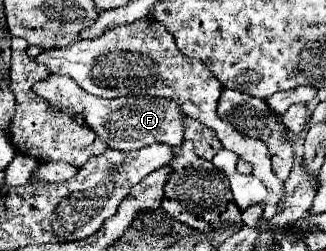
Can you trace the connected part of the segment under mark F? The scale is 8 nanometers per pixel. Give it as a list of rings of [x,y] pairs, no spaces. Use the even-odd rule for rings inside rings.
[[[48,75],[46,79],[38,81],[32,91],[46,99],[54,109],[72,113],[76,121],[82,121],[86,127],[94,129],[94,133],[108,143],[110,149],[118,151],[134,151],[142,149],[152,143],[164,143],[164,145],[182,145],[184,141],[184,113],[170,101],[158,99],[158,97],[116,97],[116,99],[104,99],[98,95],[86,93],[74,79],[70,77],[54,77]]]

